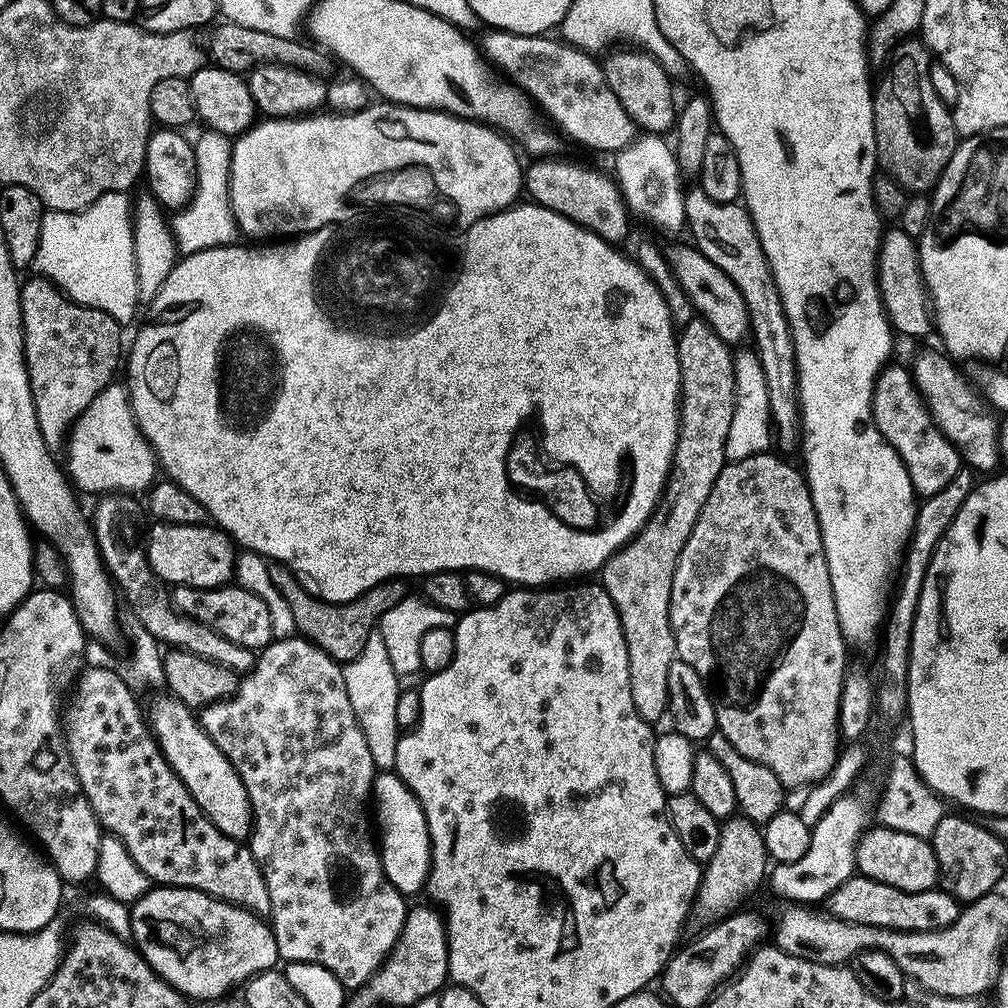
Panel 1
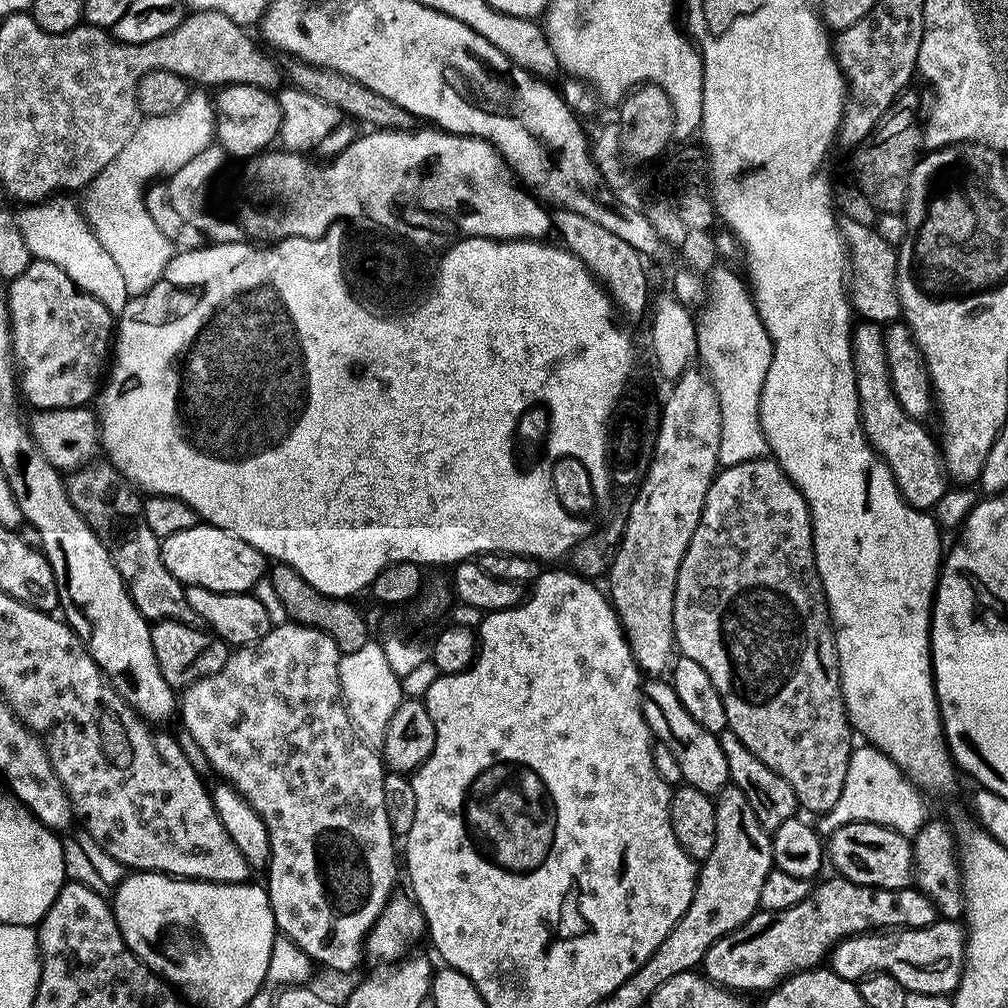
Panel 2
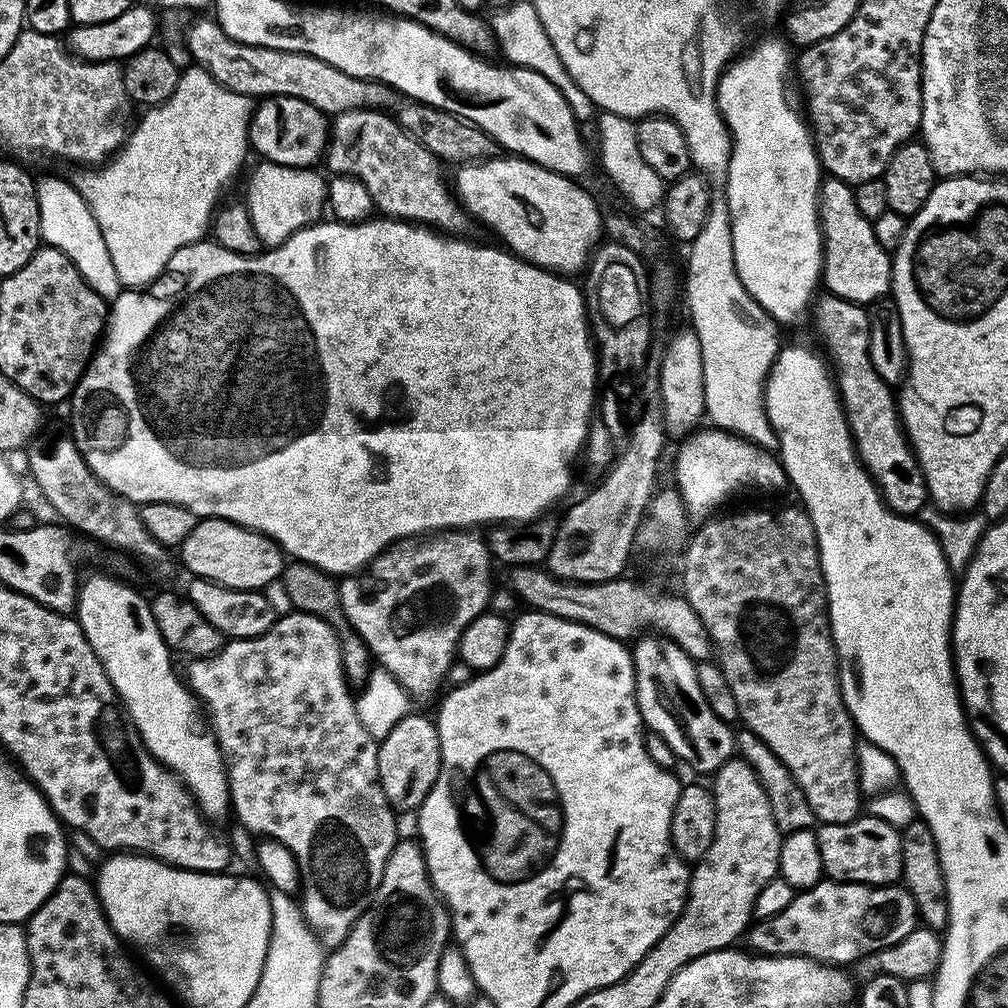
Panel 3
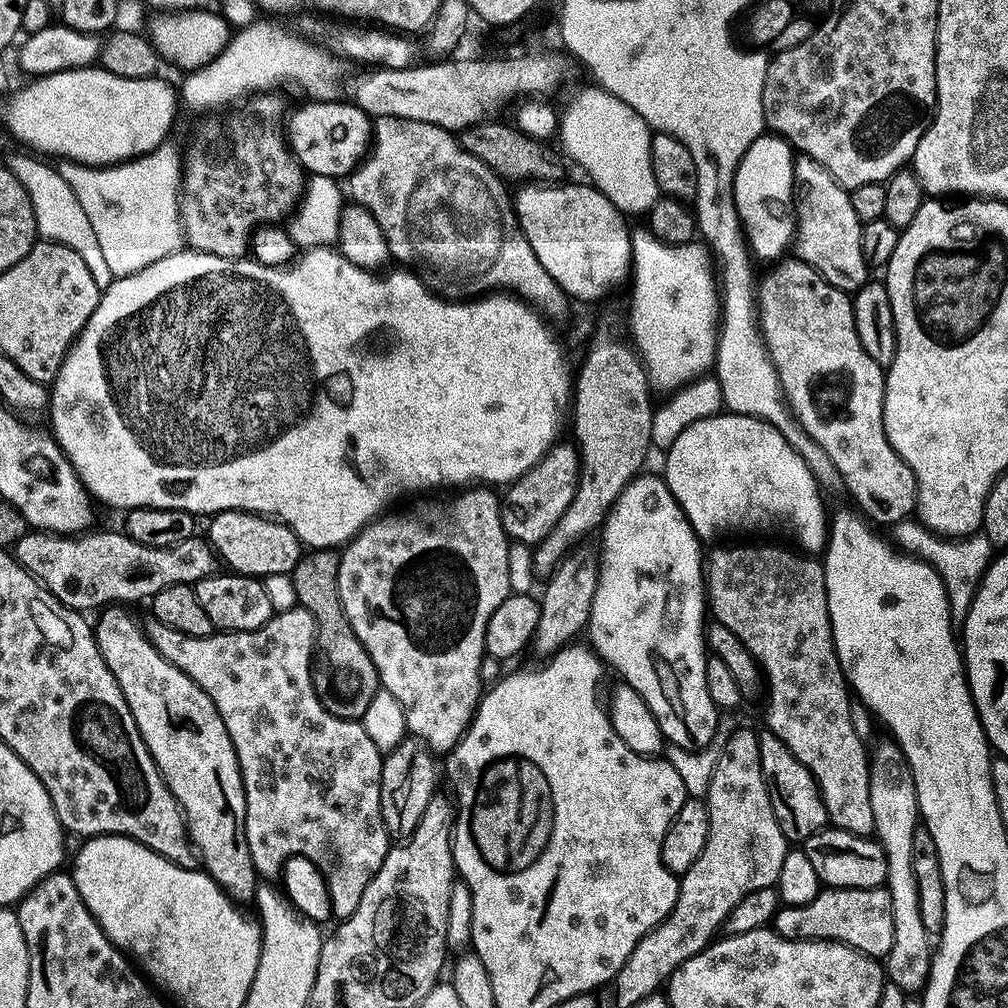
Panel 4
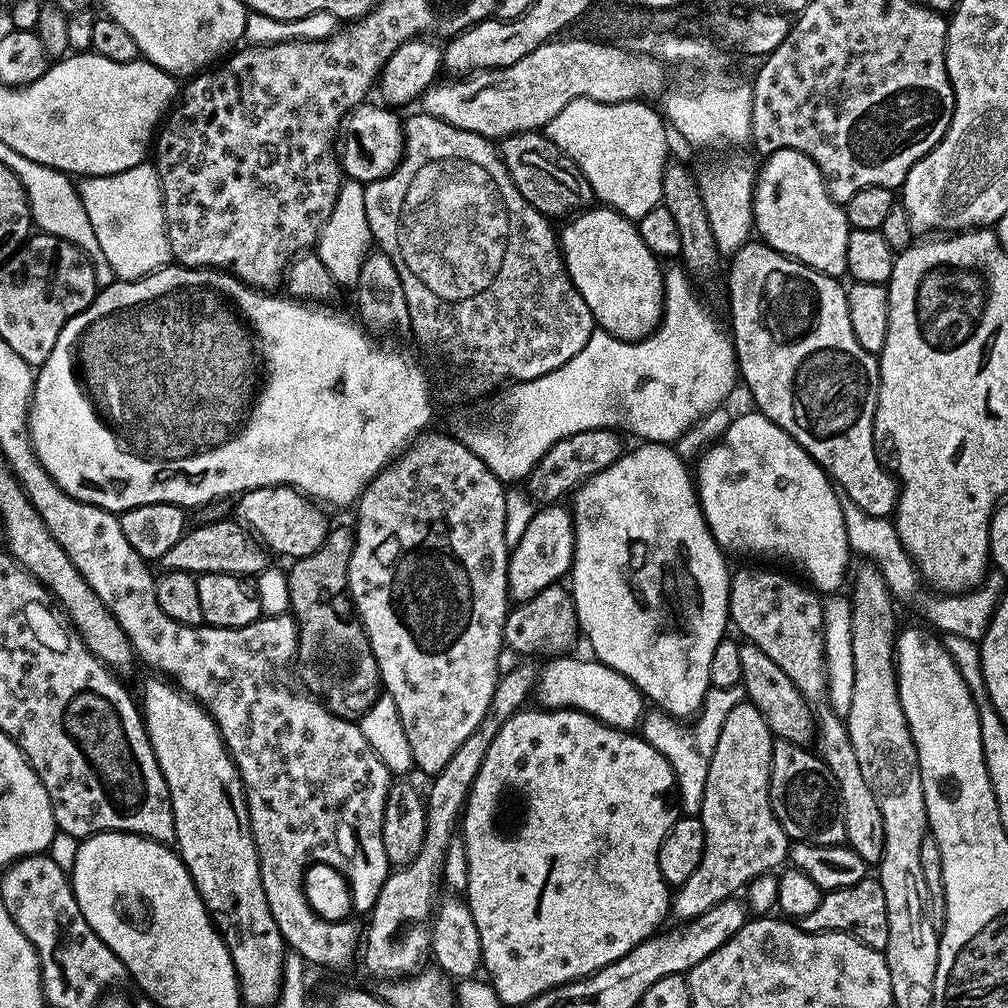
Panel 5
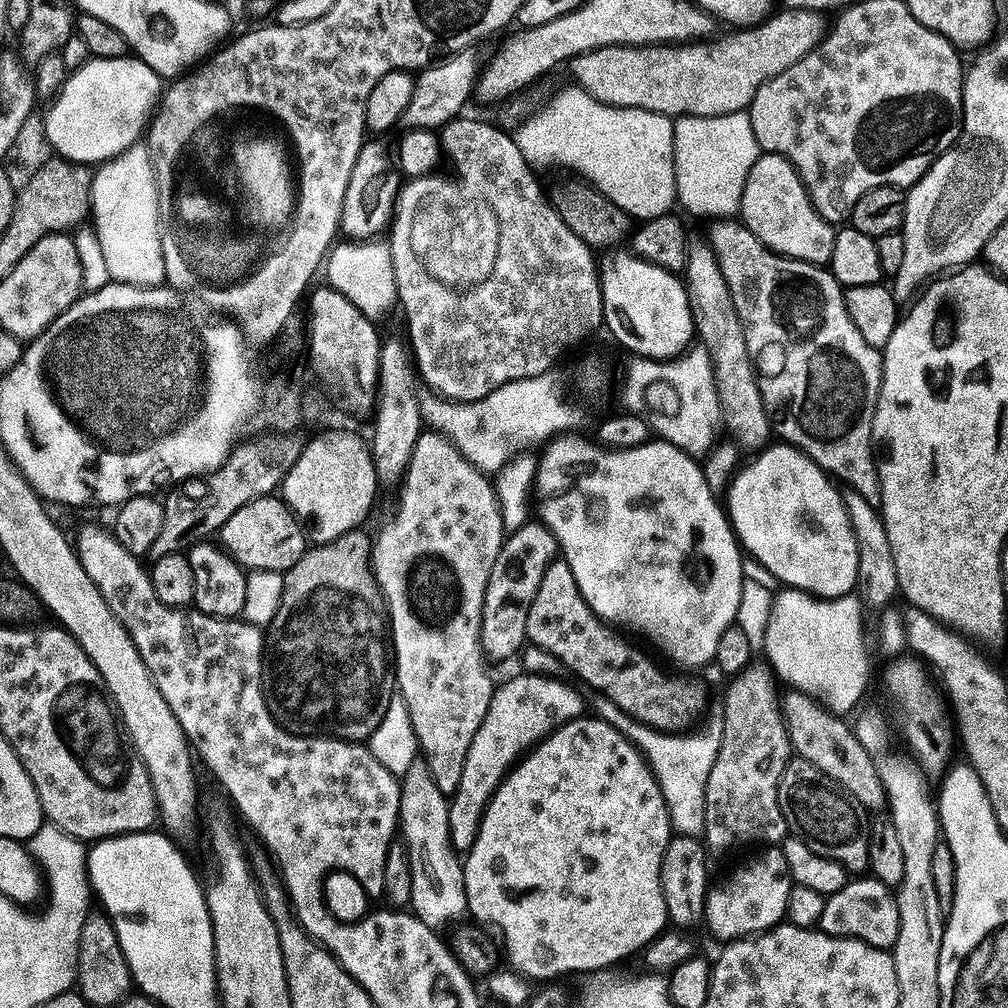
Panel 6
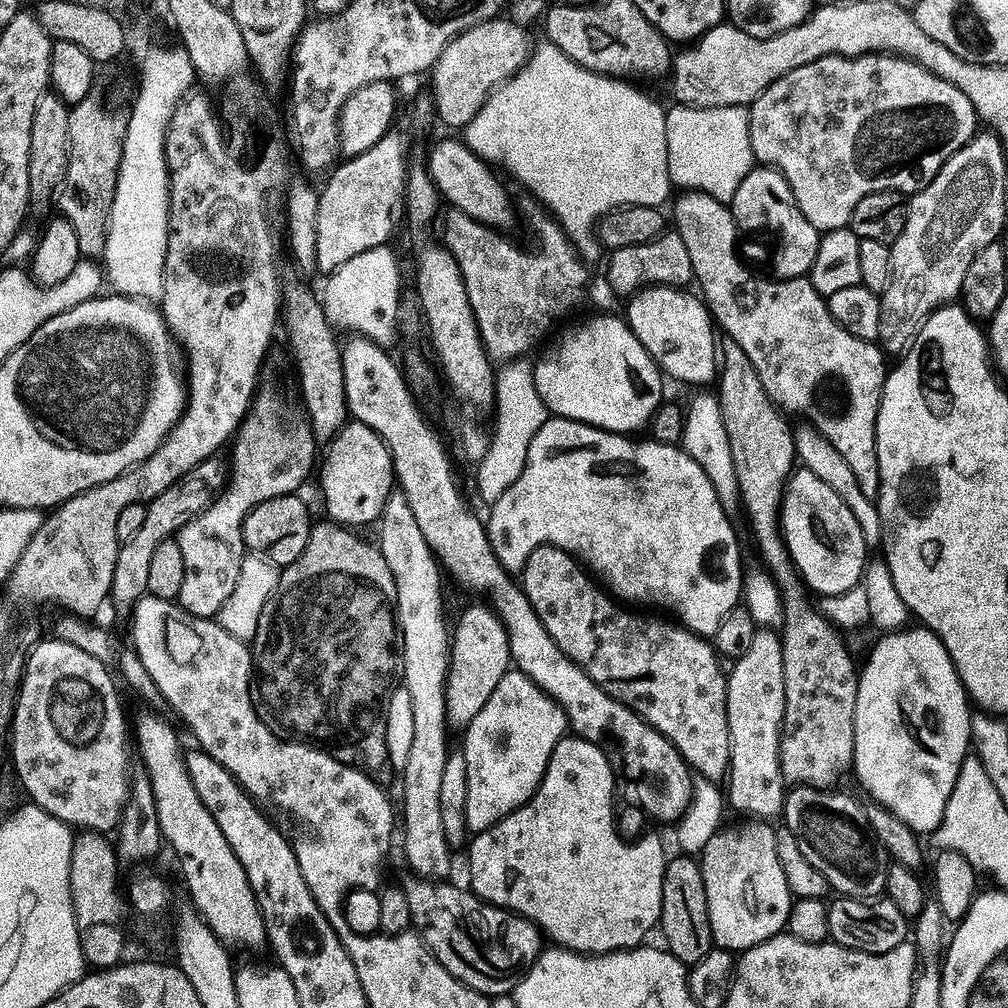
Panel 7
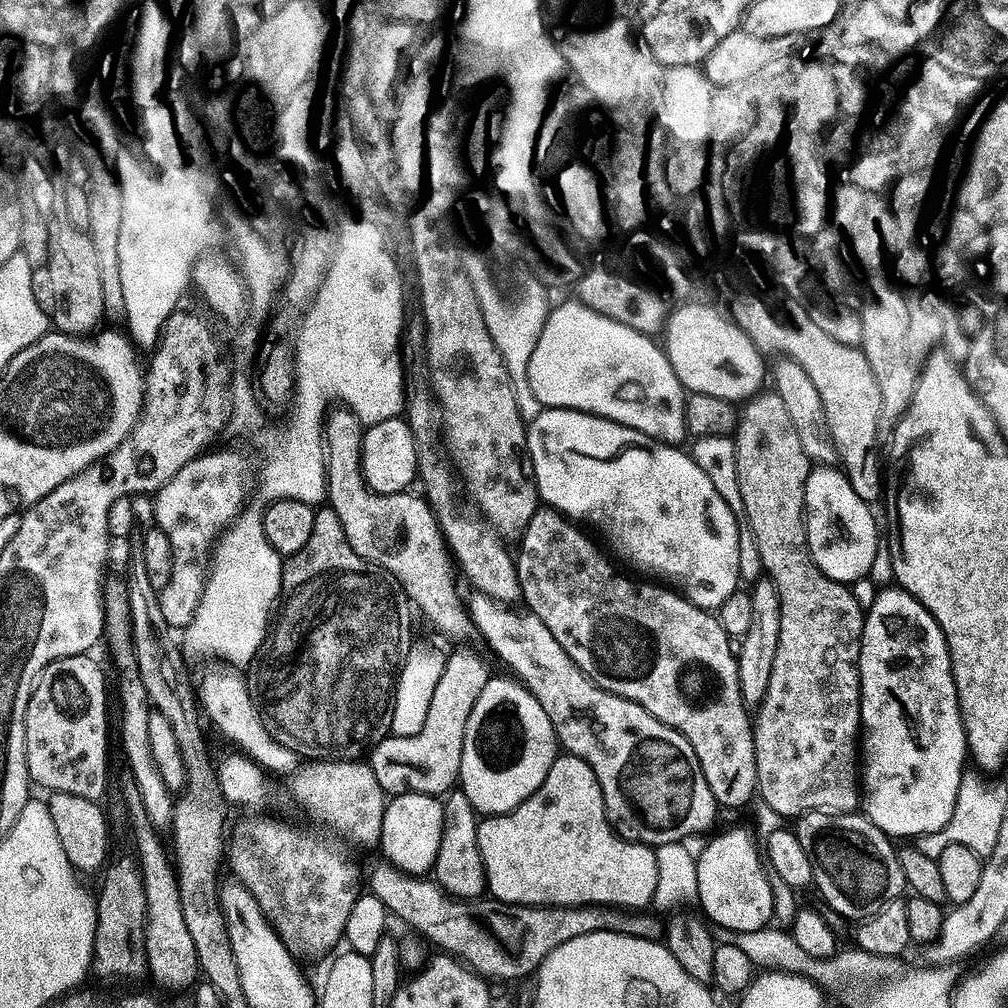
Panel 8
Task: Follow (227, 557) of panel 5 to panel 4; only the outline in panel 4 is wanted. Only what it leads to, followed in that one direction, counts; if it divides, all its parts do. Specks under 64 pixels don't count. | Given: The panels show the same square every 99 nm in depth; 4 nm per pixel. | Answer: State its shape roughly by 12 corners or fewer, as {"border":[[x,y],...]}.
{"border":[[32,530],[14,555],[81,614],[151,602],[217,573],[203,537]]}

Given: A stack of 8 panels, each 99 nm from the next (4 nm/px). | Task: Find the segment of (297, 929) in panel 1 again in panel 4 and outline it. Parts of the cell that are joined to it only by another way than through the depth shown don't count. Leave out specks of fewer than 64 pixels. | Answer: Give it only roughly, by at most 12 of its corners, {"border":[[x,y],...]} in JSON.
{"border":[[316,619],[148,639],[218,706],[257,873],[386,862],[384,756],[316,693]]}

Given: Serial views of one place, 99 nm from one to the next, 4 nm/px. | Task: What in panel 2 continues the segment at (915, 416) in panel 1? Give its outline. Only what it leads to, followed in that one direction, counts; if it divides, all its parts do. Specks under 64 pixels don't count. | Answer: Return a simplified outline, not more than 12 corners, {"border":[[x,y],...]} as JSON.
{"border":[[855,325],[860,423],[904,501],[950,491],[941,445],[892,389],[885,329]]}

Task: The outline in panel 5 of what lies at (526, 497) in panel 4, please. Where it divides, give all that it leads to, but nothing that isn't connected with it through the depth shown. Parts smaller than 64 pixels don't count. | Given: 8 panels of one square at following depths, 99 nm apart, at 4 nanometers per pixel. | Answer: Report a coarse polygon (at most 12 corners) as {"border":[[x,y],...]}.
{"border":[[613,429],[554,445],[529,479],[559,503],[626,452]]}

